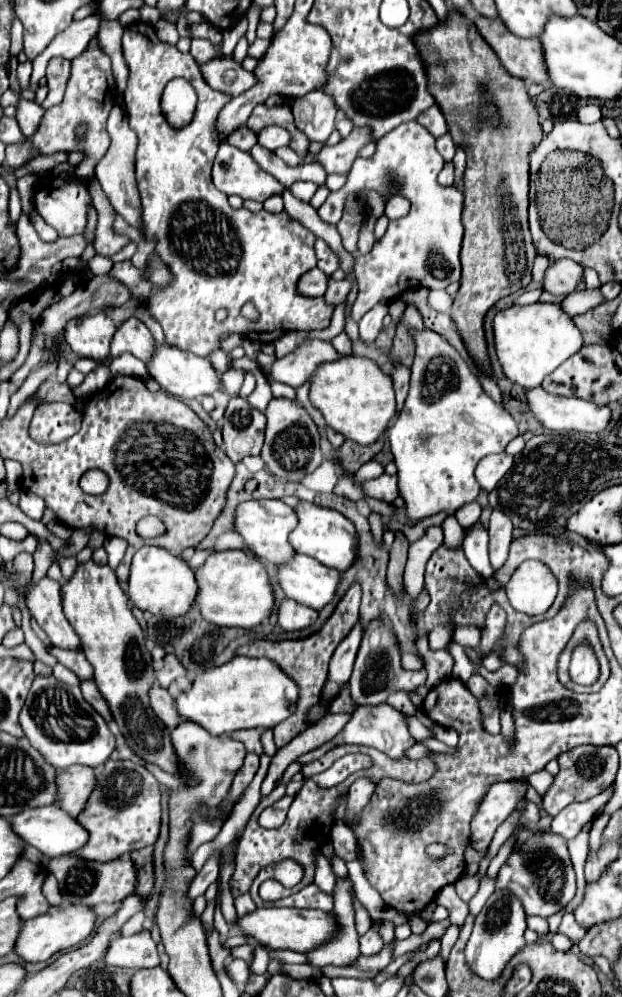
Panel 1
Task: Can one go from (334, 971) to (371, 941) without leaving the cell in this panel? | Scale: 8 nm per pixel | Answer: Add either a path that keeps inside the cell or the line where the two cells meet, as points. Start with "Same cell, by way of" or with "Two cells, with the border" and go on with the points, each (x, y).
Two cells, with the border (361, 955), (372, 956), (372, 954), (378, 954), (378, 952), (380, 952), (380, 950), (384, 948), (385, 943)

